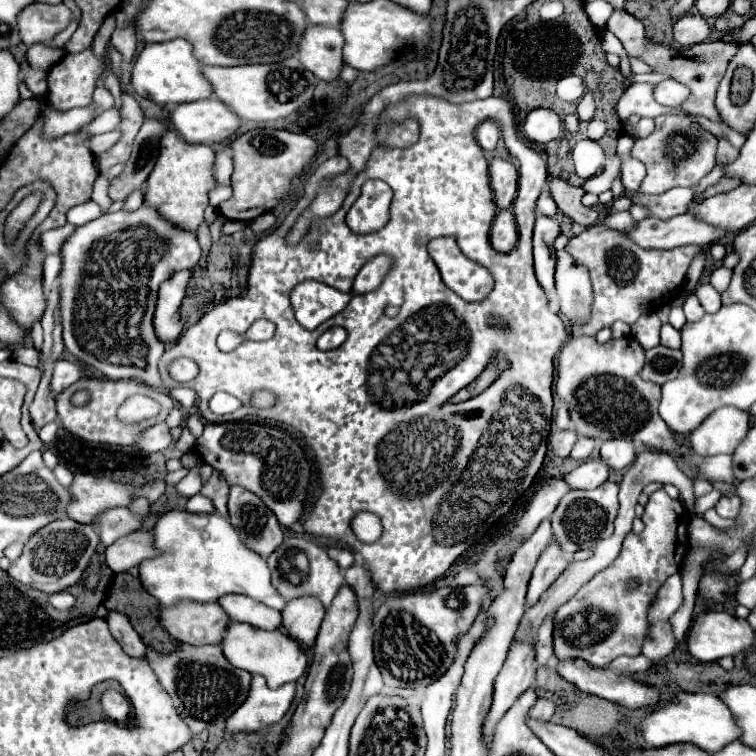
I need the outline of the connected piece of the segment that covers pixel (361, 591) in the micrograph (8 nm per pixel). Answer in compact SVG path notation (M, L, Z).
M354 563L352 567L348 567L346 573L344 573L344 579L346 579L346 585L356 593L358 601L372 599L374 587L372 587L372 581L370 581L370 575L360 565Z

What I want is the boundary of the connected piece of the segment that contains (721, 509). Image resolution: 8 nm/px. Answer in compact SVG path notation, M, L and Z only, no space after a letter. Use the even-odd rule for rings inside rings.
M736 493L722 495L720 501L716 503L716 511L718 511L720 517L734 519L738 517L738 513L740 513L740 505L742 505L742 501L740 501L740 497L738 497Z

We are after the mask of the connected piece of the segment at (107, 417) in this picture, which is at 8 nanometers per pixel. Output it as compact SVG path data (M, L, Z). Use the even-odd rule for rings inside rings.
M82 379L82 381L76 381L76 383L70 385L64 393L60 393L56 396L56 410L59 418L62 419L62 425L64 429L68 429L72 435L80 437L80 439L86 439L90 443L108 443L108 445L132 445L132 441L136 441L136 435L140 433L140 429L144 429L146 425L144 423L138 423L138 425L126 425L122 421L116 419L116 411L118 407L132 395L148 395L152 397L154 401L158 401L162 405L162 411L158 417L154 419L148 419L148 421L164 421L168 411L174 407L174 401L162 393L162 391L156 391L156 389L148 389L144 383L138 383L138 381L110 381L110 379ZM76 391L88 391L90 395L90 401L82 407L76 407L72 405L72 395Z

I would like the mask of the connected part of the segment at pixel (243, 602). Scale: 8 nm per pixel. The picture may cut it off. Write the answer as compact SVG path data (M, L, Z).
M226 595L218 599L218 605L226 611L230 621L242 621L250 623L260 629L278 629L282 625L280 611L268 609L266 605L260 605L258 601L252 601L244 595Z

